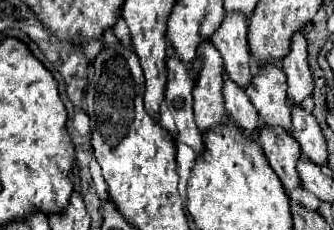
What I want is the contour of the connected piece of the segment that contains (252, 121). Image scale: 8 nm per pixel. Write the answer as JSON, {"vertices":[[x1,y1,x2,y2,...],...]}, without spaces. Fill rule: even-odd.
{"vertices":[[224,72,224,106,228,116,232,118,232,122,236,126,240,126,246,134,254,134,258,130,258,114,250,102,250,98,246,96,246,92,240,86,234,86,234,82,230,82,230,78,226,78]]}

